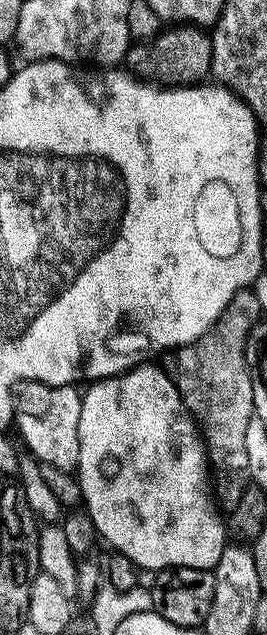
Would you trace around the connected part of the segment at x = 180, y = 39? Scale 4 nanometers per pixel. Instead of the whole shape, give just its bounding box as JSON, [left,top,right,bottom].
[125,24,212,86]

